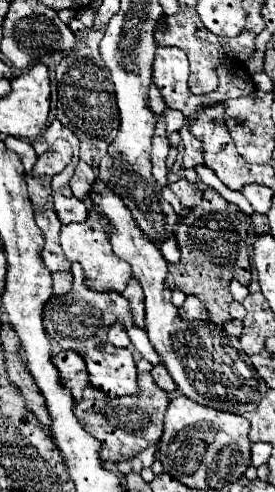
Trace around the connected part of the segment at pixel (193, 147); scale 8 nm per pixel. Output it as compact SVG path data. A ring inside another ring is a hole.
M185 127L179 133L181 133L181 139L183 139L183 165L185 167L203 165L203 155L201 155L203 147L201 147L201 141L195 139L193 135L189 135Z

